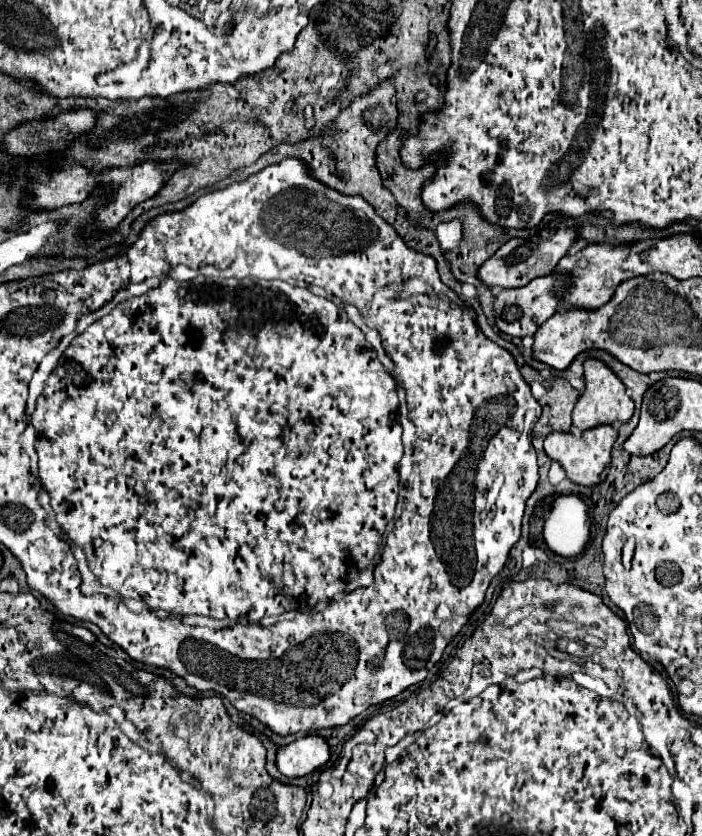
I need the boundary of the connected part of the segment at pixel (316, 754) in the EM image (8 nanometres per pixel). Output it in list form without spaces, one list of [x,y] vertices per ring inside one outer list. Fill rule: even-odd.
[[[306,735],[278,749],[276,765],[286,777],[302,777],[320,767],[330,759],[330,747],[320,735]]]

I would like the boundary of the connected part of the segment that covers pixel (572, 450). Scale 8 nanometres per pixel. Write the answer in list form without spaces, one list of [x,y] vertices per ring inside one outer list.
[[[600,425],[600,427],[588,429],[582,433],[580,439],[576,439],[572,433],[552,433],[550,437],[544,439],[544,451],[552,461],[558,461],[564,467],[566,477],[572,483],[594,487],[602,483],[606,479],[606,473],[610,471],[610,451],[616,437],[618,433],[612,425]]]

